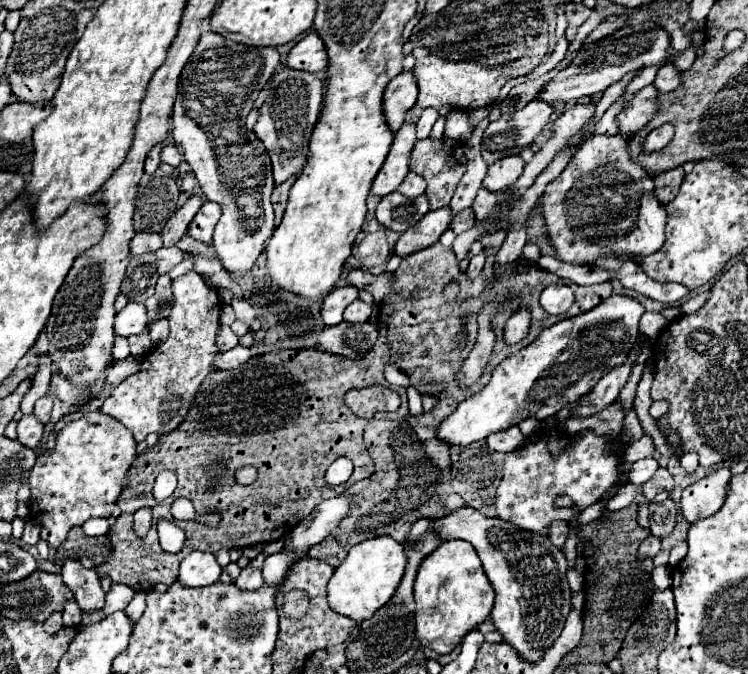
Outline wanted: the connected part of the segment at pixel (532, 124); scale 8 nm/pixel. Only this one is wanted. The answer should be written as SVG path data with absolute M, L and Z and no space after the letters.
M534 99L514 115L492 121L482 139L484 161L490 165L502 157L518 155L522 149L530 147L550 121L550 115L550 105L542 99Z

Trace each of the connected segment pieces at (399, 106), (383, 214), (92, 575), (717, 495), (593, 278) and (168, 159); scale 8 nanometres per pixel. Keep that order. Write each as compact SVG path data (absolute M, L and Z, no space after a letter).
M410 71L396 75L388 83L382 97L382 111L392 131L400 129L400 125L404 123L404 113L416 103L416 97L418 97L418 87Z
M388 193L376 207L376 219L380 225L392 231L406 231L416 221L420 221L428 213L428 201L424 195L416 199L408 199L400 193Z
M70 559L62 567L62 579L66 587L74 593L74 601L82 611L104 607L104 591L94 569L84 569L78 561Z
M722 467L716 473L706 475L698 483L688 485L682 491L682 499L680 499L682 517L688 523L696 523L698 519L714 515L724 503L726 485L728 485L730 477L732 477L730 469Z
M542 255L538 259L538 265L542 269L548 269L548 271L556 273L558 277L566 277L566 279L578 283L578 285L592 285L592 283L602 283L606 279L612 279L606 269L600 269L596 265L576 267L576 265L570 265L570 263L558 263L550 255Z
M166 145L161 150L161 162L169 164L173 167L178 167L178 165L183 160L183 155L176 145Z

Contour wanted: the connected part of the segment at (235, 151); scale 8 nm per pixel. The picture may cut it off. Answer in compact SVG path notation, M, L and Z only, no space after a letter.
M206 31L200 37L192 57L188 59L178 85L178 97L172 111L172 137L176 145L182 147L186 163L196 173L196 179L206 195L208 201L216 201L222 207L222 217L216 225L212 247L216 257L222 261L224 269L230 275L244 277L254 267L258 255L264 251L266 241L272 237L274 225L274 211L270 203L270 193L274 187L272 179L272 165L268 151L260 143L260 139L246 131L246 115L254 107L258 93L262 91L264 83L274 73L276 65L280 63L280 53L274 47L248 47L240 43L232 43L214 31Z

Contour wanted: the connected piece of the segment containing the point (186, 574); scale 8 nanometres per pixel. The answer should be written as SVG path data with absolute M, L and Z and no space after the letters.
M192 551L180 563L180 577L178 581L186 587L206 587L218 581L222 567L218 565L216 557L208 551Z

